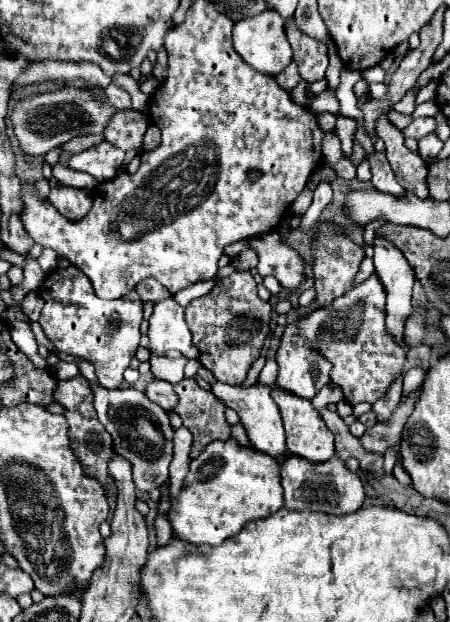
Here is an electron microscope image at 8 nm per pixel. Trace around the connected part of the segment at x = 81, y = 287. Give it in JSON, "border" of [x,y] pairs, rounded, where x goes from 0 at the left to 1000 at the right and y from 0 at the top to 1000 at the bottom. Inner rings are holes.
{"border":[[[153,426],[149,432],[122,432],[100,449],[104,471],[131,471],[131,484],[104,484],[96,490],[87,523],[113,551],[153,571],[207,584],[216,613],[238,625],[260,625],[273,616],[273,596],[309,561],[309,519],[318,513],[318,487],[300,468],[256,484],[229,484],[207,471],[207,458],[184,436]]]}

